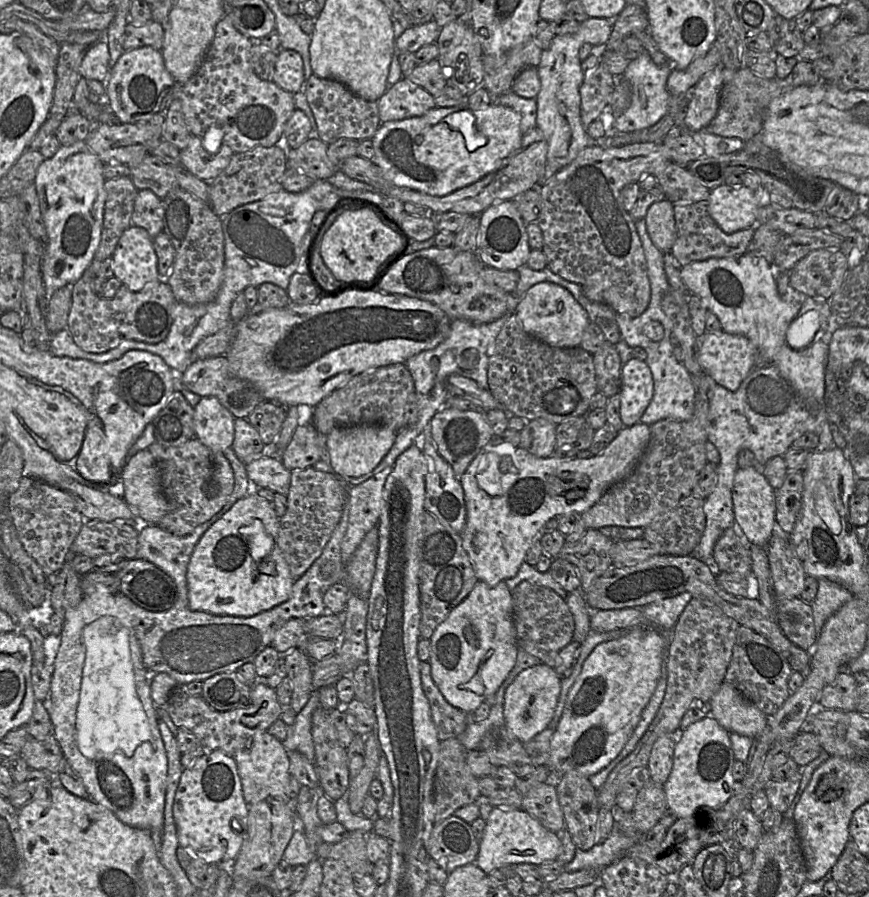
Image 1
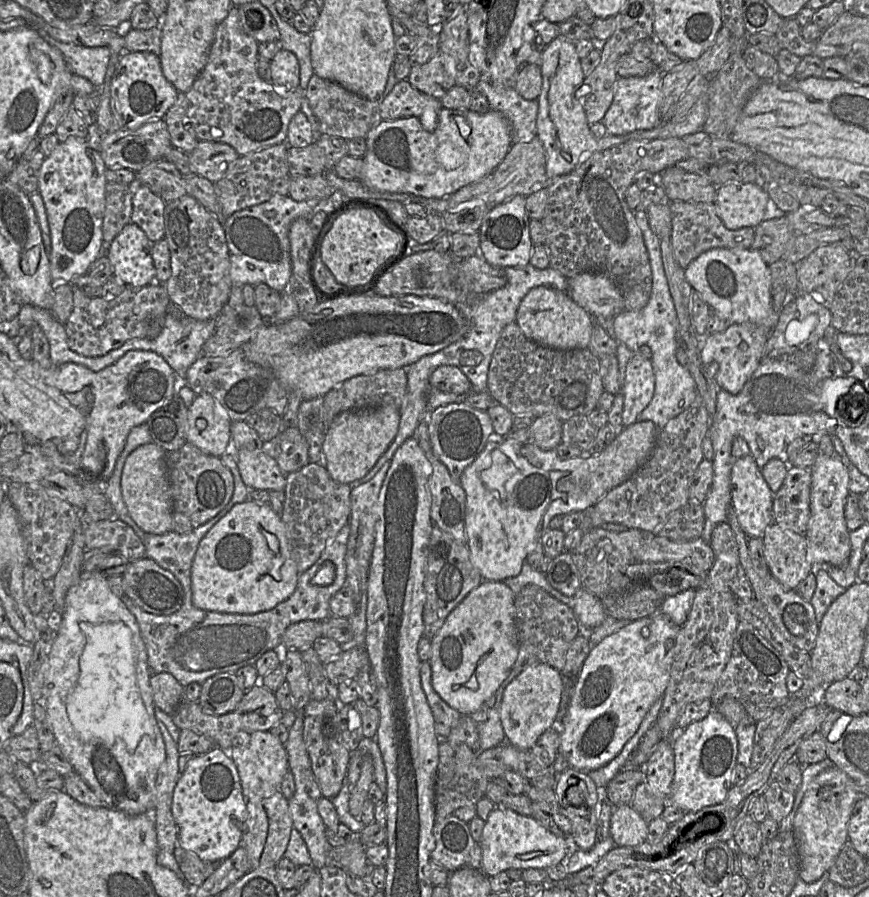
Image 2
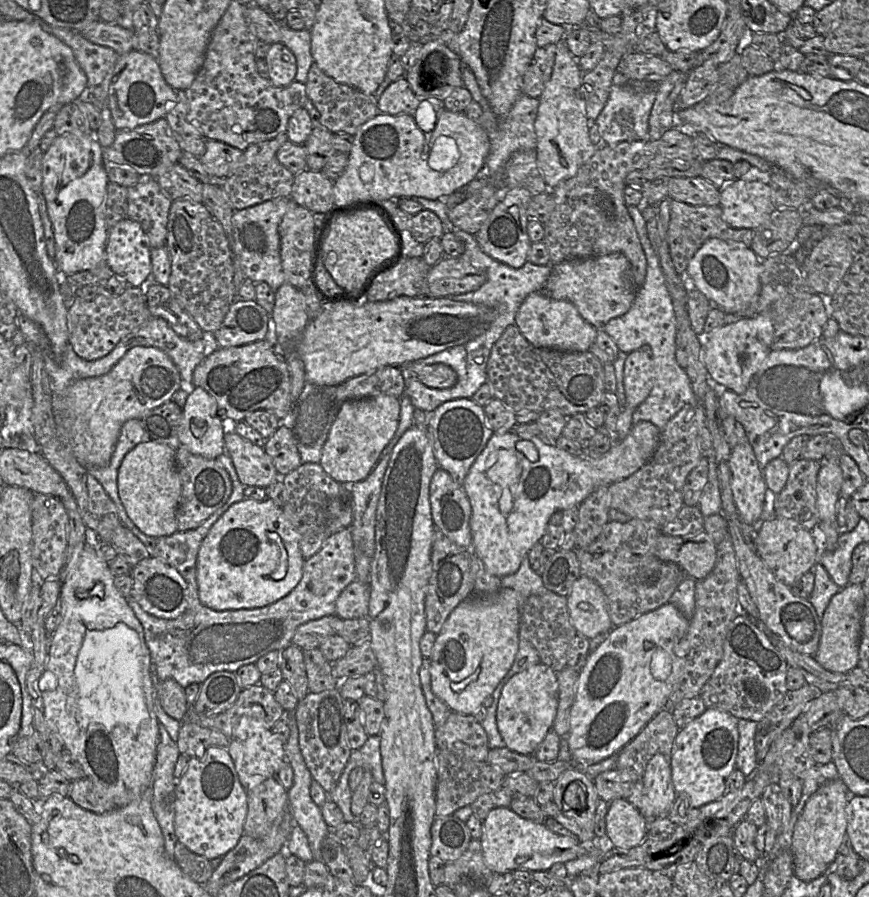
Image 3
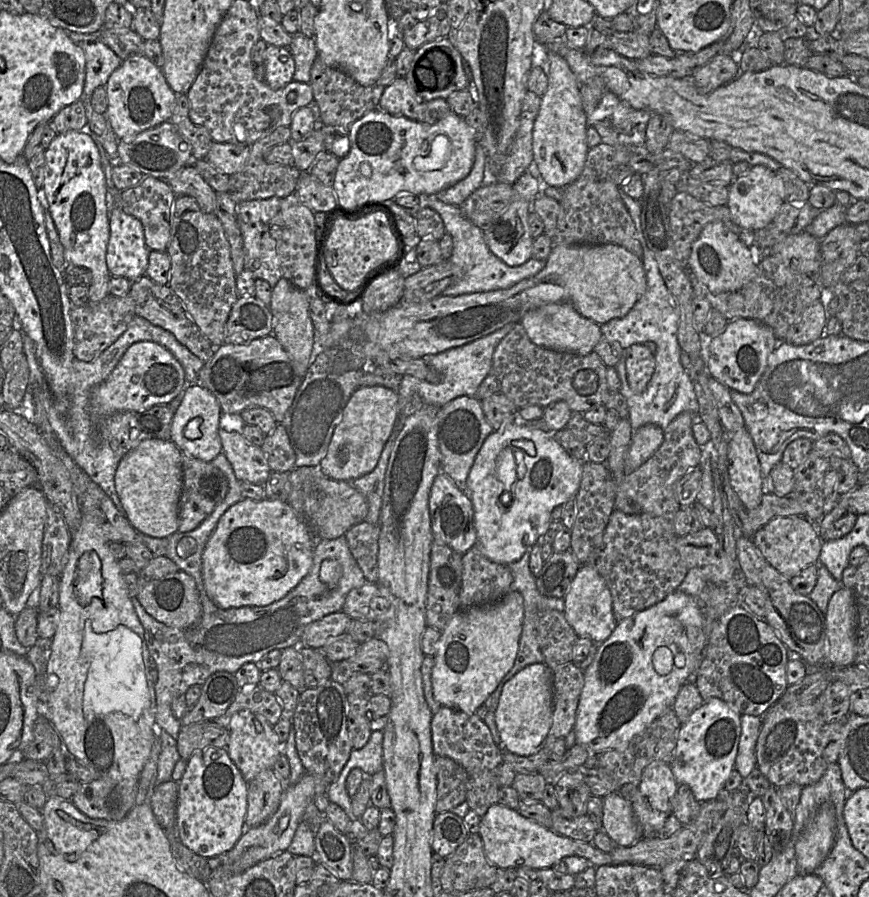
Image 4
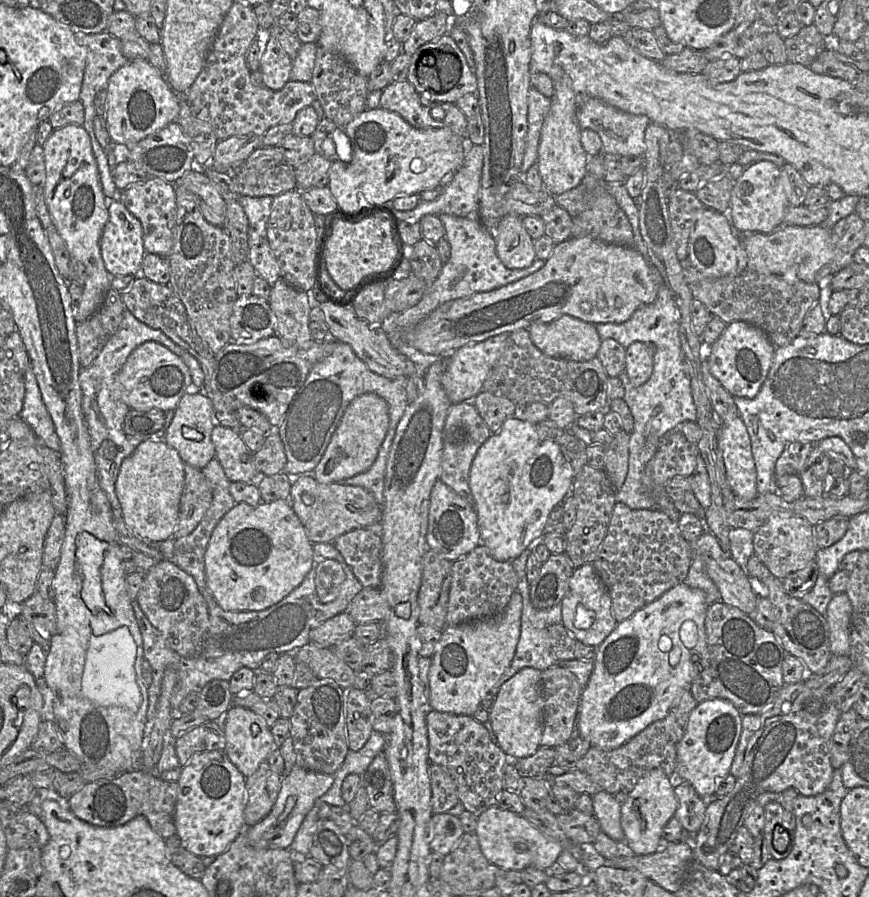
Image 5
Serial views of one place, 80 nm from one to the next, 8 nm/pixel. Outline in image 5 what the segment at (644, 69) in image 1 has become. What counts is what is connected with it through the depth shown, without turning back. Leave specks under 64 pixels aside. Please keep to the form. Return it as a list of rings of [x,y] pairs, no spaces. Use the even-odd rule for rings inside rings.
[[[586,98],[577,109],[577,119],[581,129],[595,131],[602,141],[602,153],[618,157],[642,155],[646,151],[645,130],[651,120],[645,115],[631,114],[606,104],[598,98]]]

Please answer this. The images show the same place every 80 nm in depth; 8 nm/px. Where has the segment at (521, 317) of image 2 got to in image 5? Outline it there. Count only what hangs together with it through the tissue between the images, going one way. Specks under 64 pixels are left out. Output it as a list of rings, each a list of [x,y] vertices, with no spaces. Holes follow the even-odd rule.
[[[570,315],[549,322],[534,322],[528,327],[533,344],[545,355],[577,362],[597,356],[602,343],[593,323]]]

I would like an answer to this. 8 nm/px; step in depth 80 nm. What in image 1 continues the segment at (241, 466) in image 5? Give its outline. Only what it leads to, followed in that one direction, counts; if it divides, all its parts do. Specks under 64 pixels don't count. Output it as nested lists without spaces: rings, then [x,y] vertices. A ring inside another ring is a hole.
[[[261,455],[245,463],[248,479],[255,488],[268,488],[287,496],[291,482],[291,471],[278,456]]]

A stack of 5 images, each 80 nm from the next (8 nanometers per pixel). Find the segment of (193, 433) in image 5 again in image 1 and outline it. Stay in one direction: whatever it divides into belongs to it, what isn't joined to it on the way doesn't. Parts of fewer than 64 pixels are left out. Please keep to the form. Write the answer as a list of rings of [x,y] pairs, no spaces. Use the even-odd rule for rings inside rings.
[[[205,396],[194,407],[194,432],[205,446],[219,452],[232,446],[235,417],[216,397]]]

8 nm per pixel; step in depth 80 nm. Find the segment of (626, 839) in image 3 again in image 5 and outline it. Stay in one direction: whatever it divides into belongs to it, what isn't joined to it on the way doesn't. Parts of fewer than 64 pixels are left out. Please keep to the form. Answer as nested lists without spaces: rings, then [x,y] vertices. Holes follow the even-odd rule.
[[[605,790],[592,795],[594,816],[599,821],[601,830],[617,842],[625,842],[621,826],[621,803],[614,795]]]

